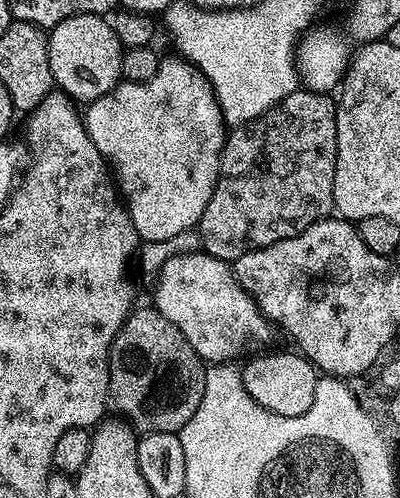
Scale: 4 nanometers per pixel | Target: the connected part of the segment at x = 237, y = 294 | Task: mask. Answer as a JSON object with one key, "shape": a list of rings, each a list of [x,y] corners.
{"shape":[[[197,252],[182,253],[163,263],[154,289],[153,304],[158,313],[192,343],[203,362],[238,363],[269,350],[270,340],[276,334],[275,326],[244,291],[233,268],[211,253]]]}

